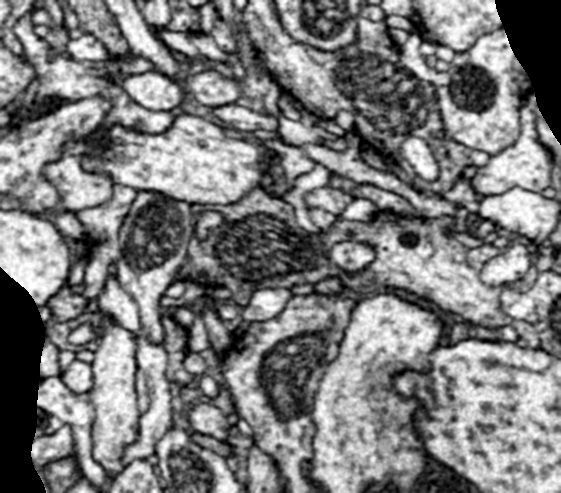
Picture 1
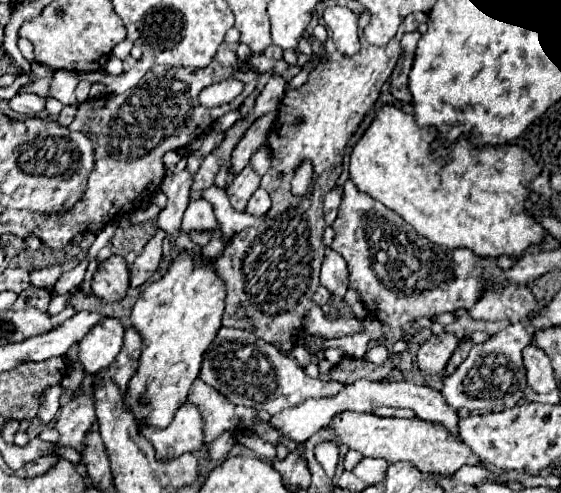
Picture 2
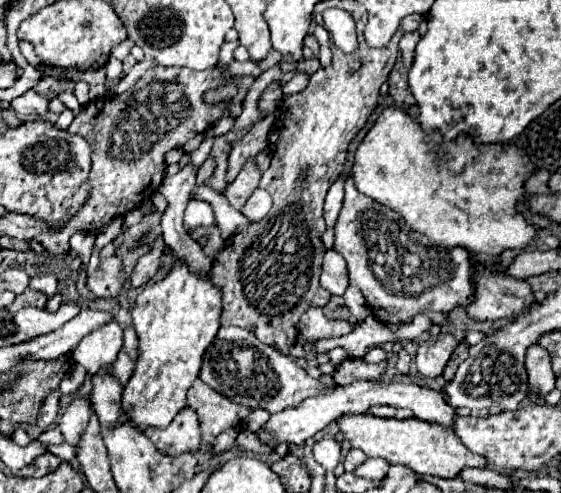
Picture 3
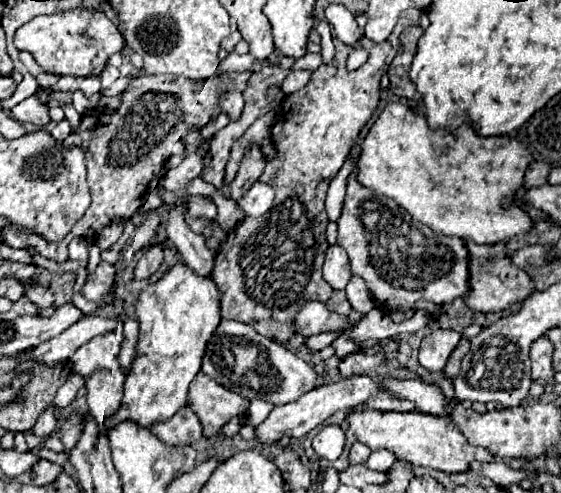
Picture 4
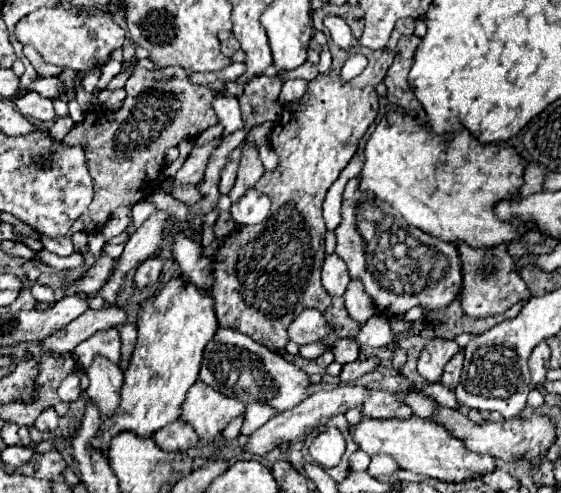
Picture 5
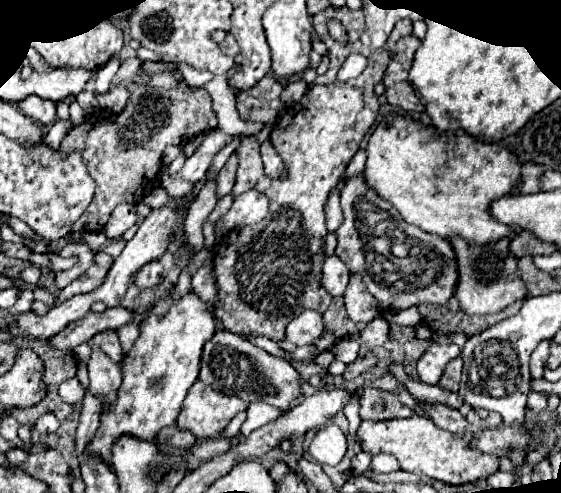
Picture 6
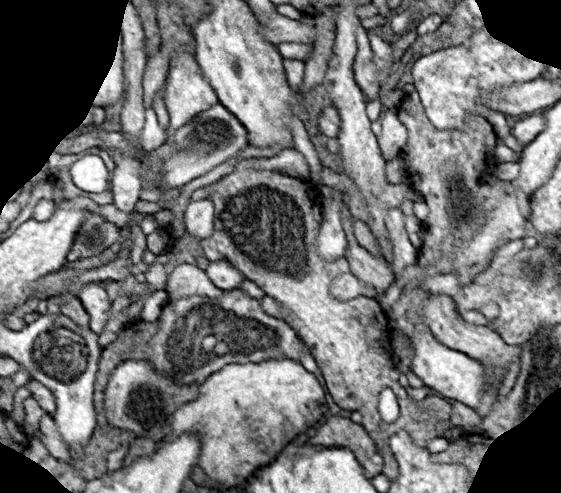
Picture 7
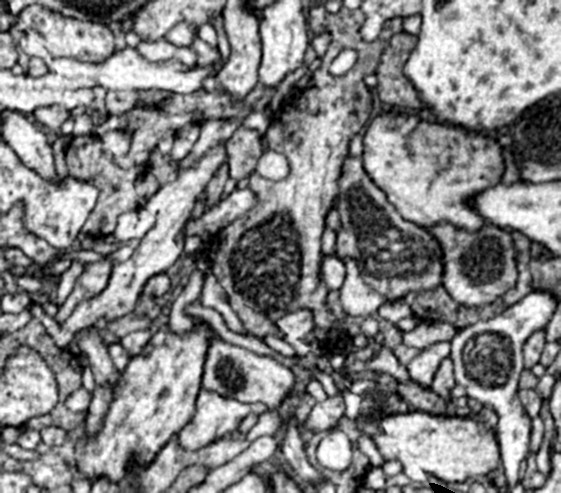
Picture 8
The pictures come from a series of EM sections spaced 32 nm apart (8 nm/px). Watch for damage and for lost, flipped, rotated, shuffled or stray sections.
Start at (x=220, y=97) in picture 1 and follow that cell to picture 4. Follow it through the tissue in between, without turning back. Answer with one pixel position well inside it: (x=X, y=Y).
(x=97, y=286)

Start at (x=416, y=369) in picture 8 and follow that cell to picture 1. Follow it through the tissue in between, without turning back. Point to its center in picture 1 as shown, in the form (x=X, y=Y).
(x=204, y=419)

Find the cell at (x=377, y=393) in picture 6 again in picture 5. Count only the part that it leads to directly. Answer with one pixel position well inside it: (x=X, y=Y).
(x=380, y=404)

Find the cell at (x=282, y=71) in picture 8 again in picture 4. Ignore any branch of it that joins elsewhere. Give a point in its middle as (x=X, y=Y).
(x=290, y=11)

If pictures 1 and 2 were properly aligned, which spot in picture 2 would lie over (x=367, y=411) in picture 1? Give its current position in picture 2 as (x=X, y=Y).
(x=459, y=194)

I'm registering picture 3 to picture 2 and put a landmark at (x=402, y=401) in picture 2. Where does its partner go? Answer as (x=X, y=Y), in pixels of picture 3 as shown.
(x=402, y=401)

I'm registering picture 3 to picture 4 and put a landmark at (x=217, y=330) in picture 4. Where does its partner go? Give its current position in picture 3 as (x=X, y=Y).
(x=215, y=337)

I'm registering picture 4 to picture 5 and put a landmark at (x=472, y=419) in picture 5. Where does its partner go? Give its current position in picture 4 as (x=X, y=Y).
(x=474, y=412)

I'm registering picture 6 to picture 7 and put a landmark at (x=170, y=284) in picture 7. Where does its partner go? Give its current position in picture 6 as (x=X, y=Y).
(x=374, y=316)

